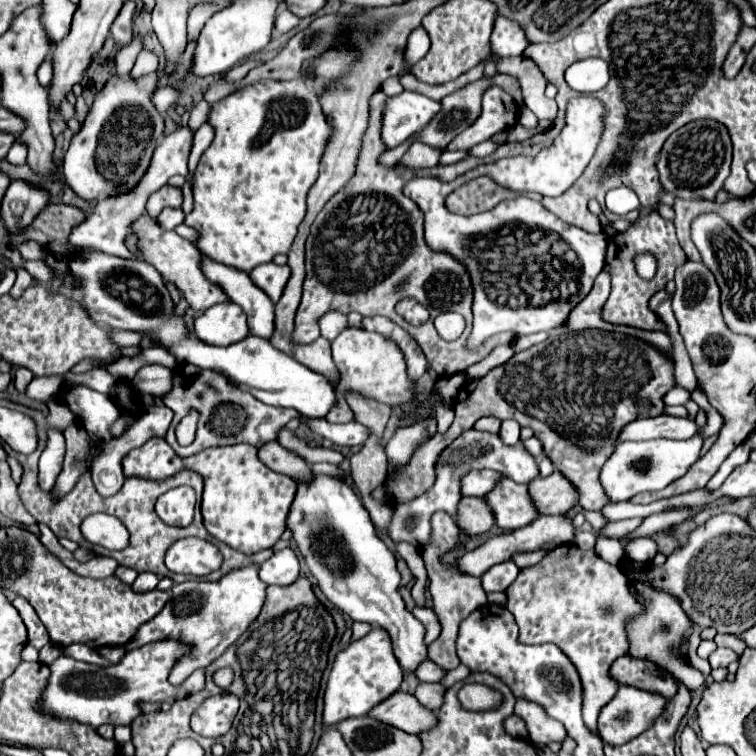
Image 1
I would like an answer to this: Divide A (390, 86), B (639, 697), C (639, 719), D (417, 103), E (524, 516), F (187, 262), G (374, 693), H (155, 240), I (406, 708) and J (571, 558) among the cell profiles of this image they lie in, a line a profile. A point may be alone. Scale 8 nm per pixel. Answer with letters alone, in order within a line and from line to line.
A
B C
D
E
F H
G
I
J

